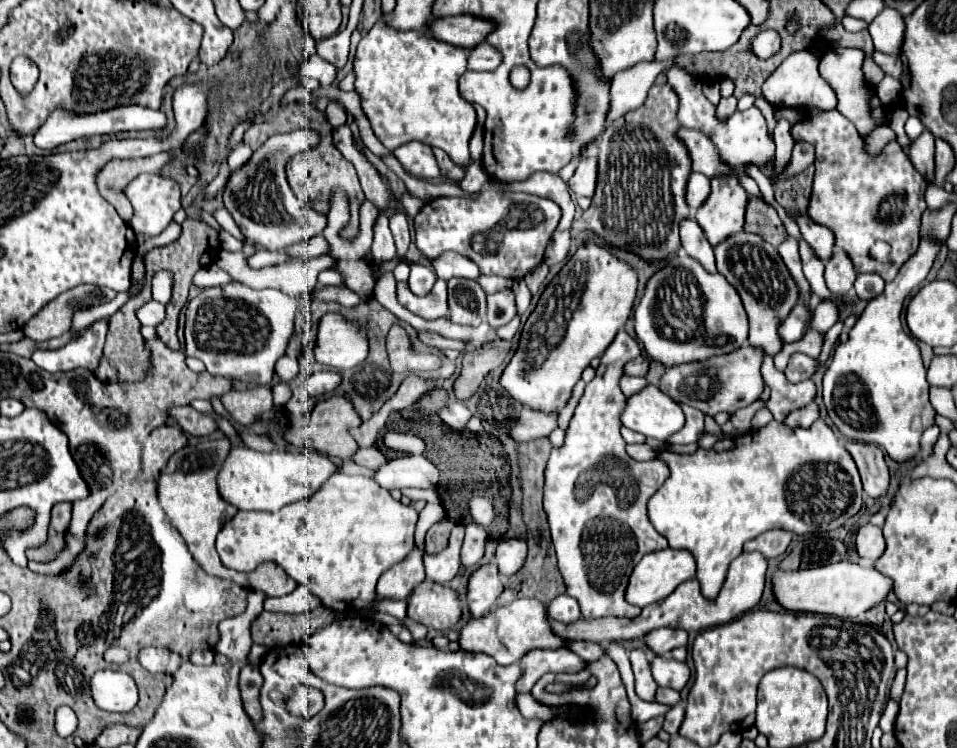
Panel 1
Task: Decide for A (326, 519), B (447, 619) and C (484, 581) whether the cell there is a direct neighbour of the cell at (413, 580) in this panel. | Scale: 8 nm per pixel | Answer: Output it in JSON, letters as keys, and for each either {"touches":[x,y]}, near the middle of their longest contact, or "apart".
{"A":{"touches":[382,573]},"B":{"touches":[414,588]},"C":"apart"}

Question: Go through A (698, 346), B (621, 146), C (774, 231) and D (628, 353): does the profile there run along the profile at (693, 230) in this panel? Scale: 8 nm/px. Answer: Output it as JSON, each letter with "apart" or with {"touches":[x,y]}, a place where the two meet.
{"A":{"touches":[698,261]},"B":{"touches":[678,231]},"C":"apart","D":"apart"}

